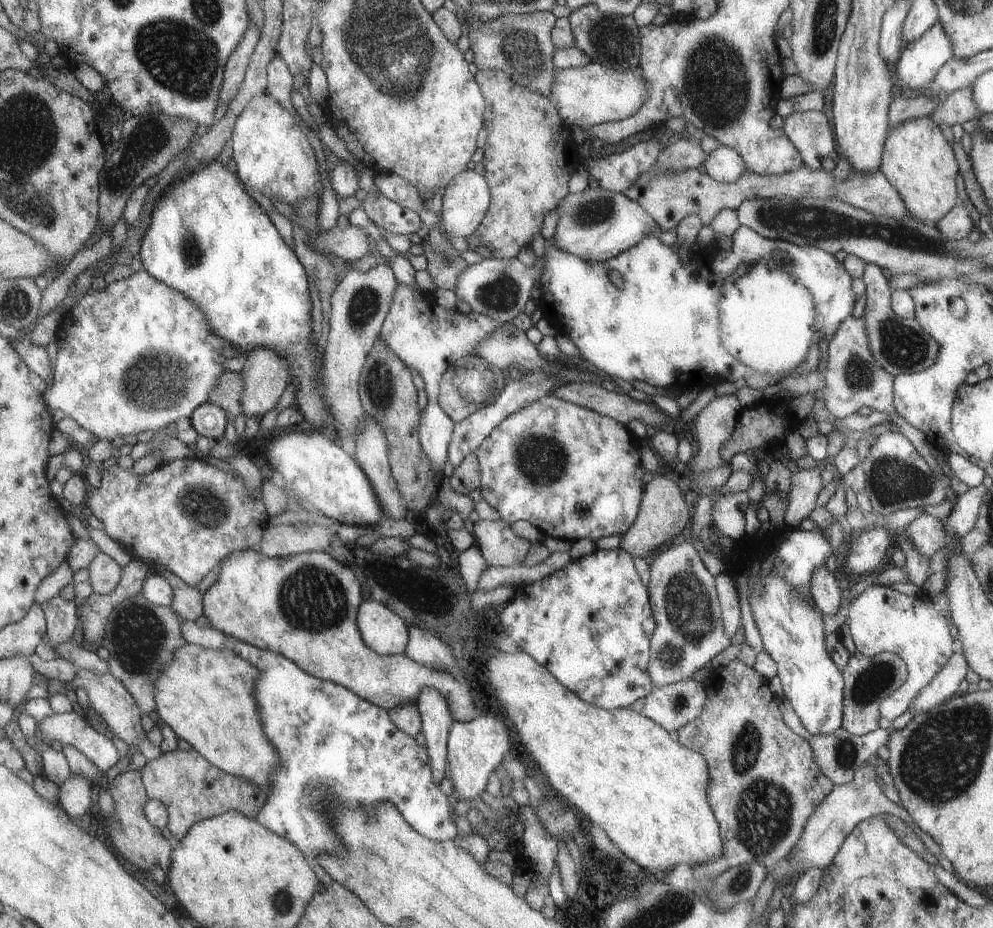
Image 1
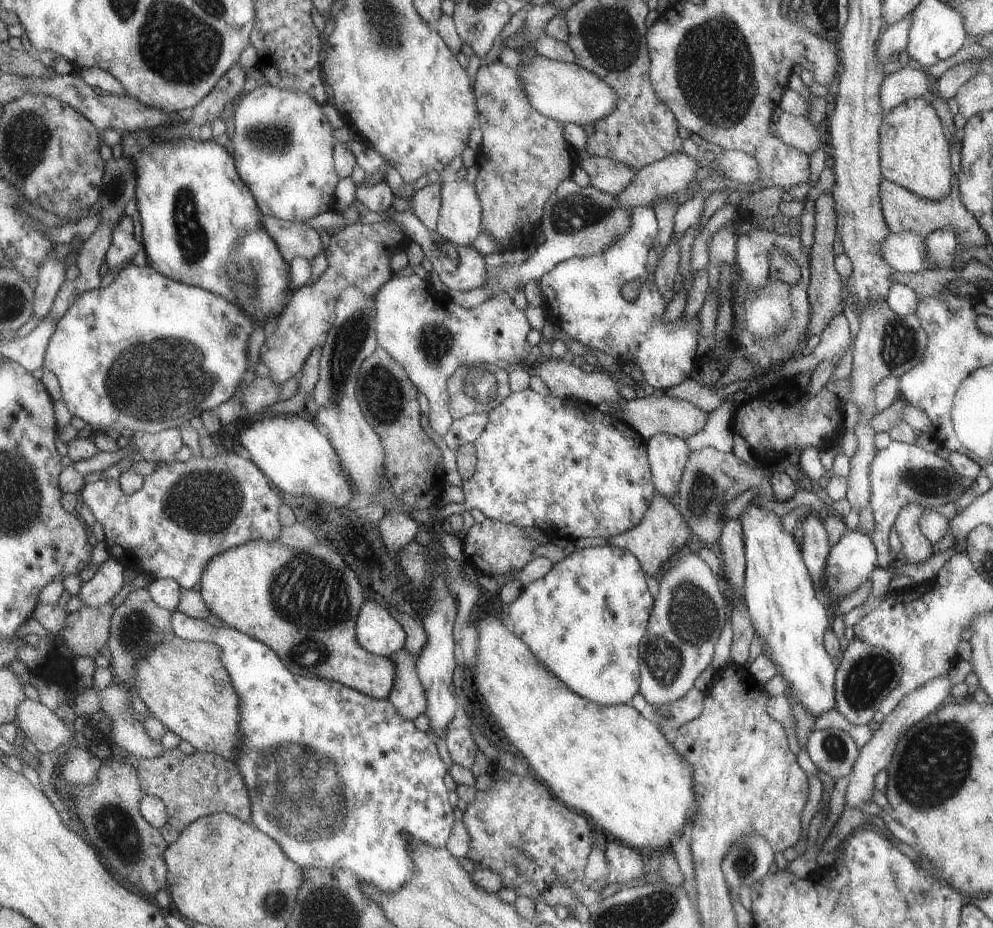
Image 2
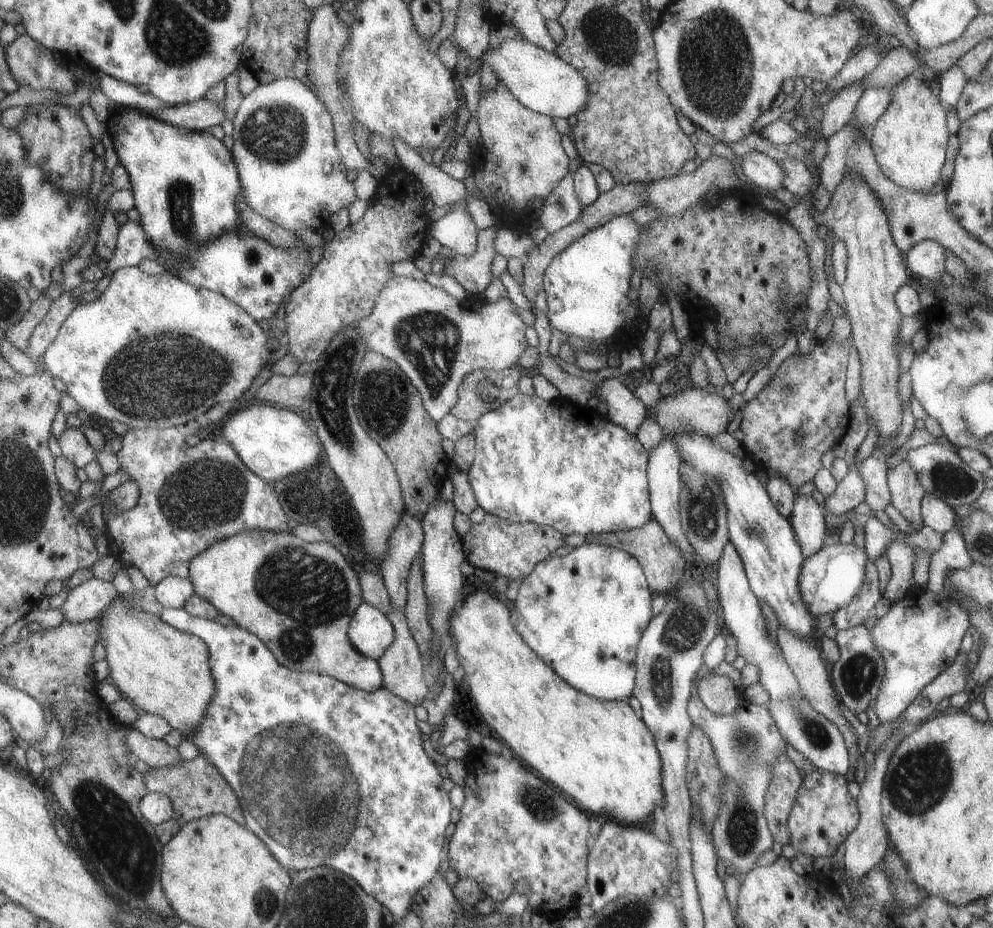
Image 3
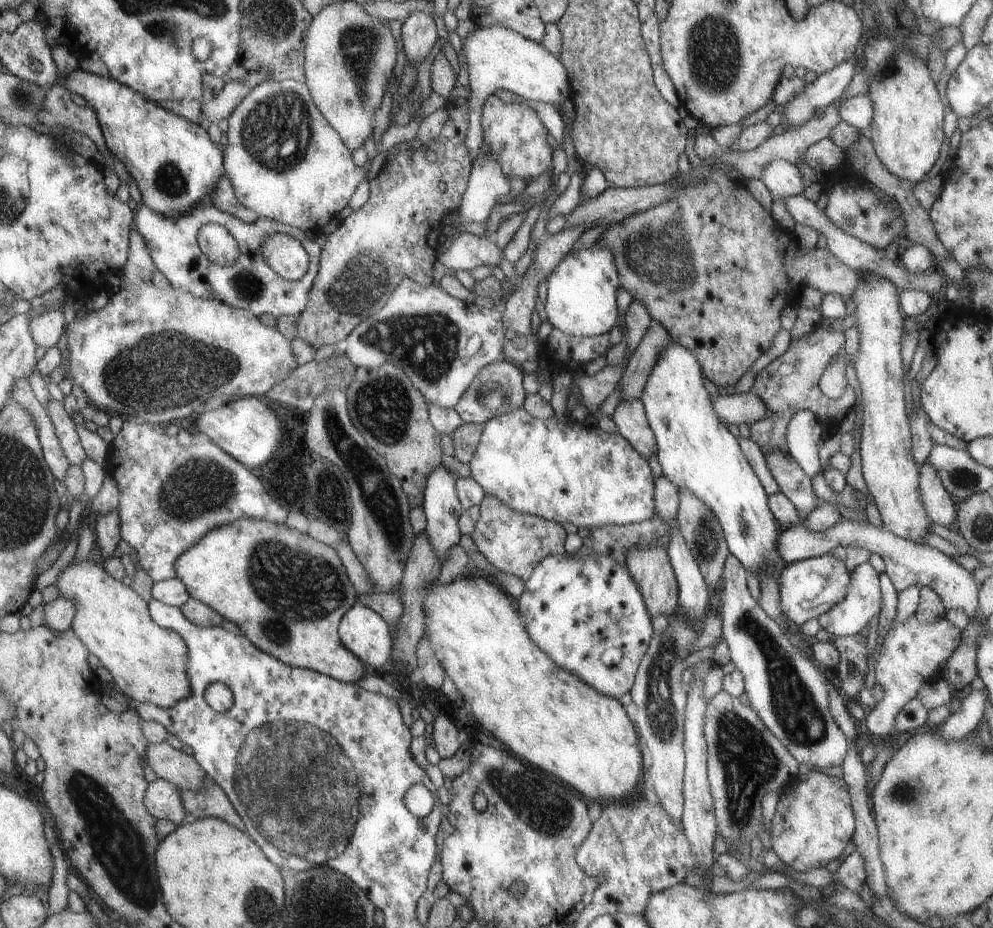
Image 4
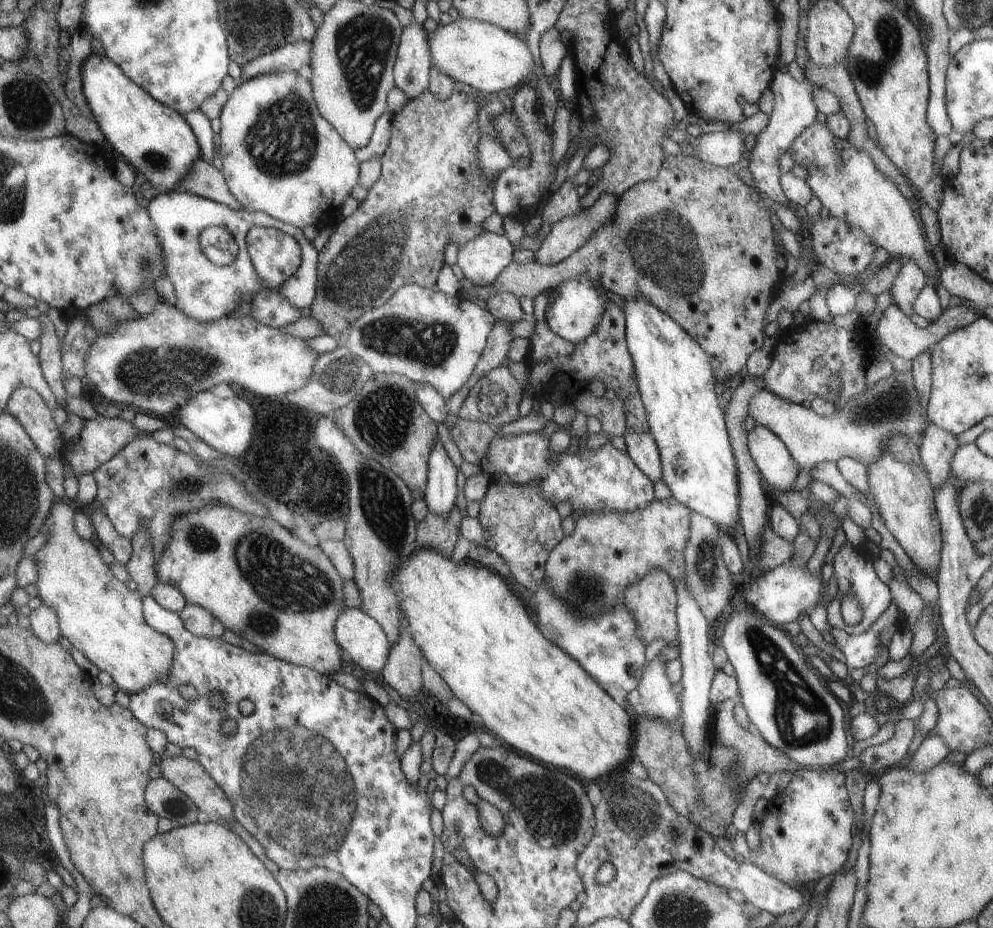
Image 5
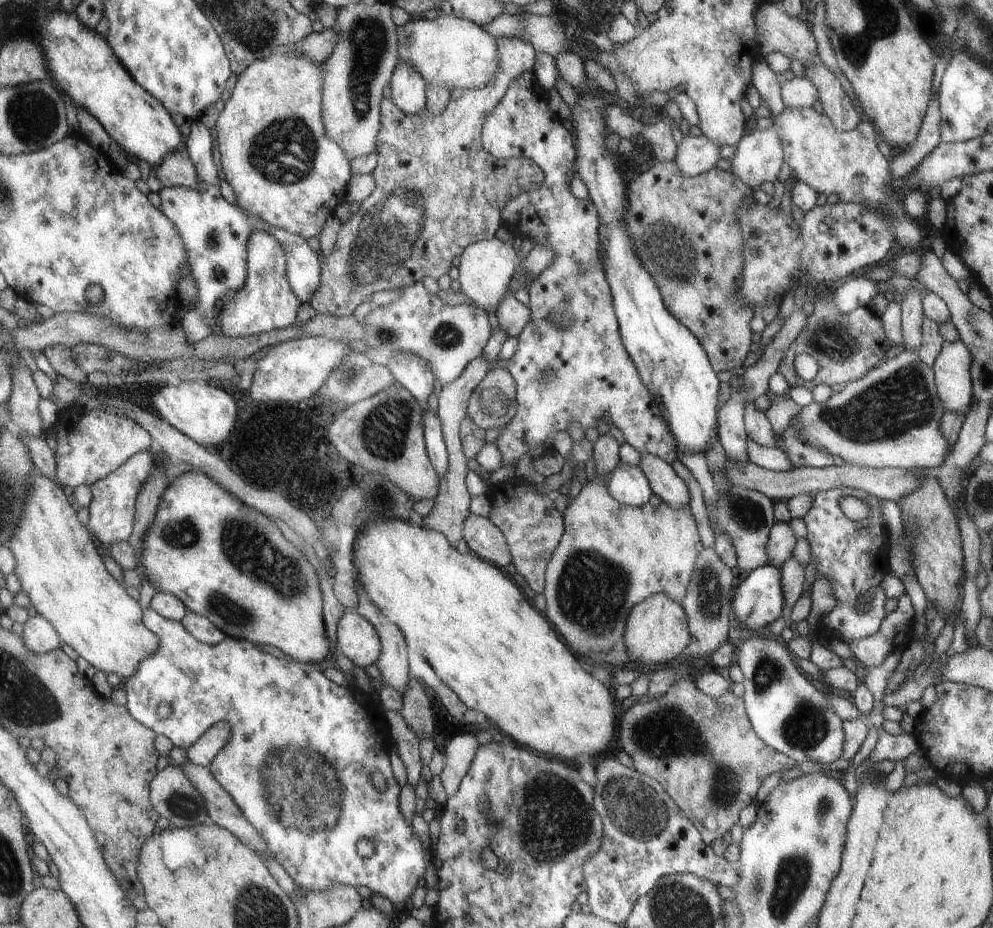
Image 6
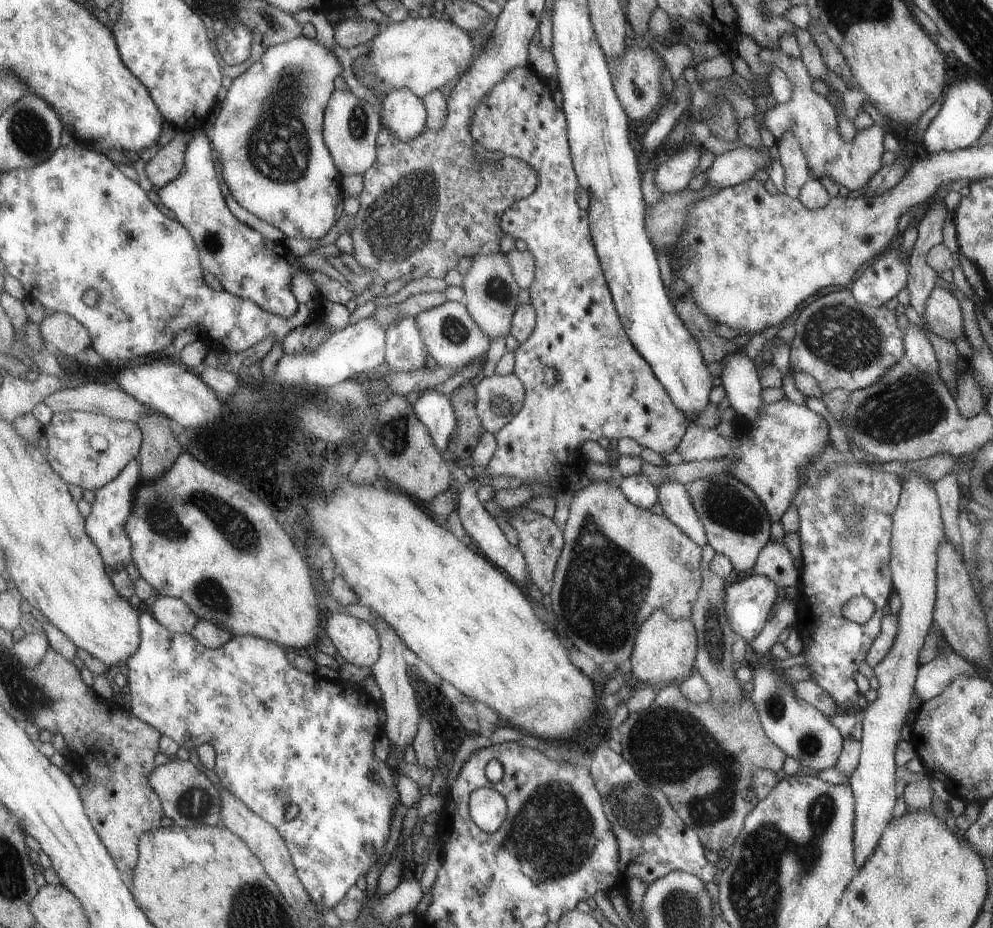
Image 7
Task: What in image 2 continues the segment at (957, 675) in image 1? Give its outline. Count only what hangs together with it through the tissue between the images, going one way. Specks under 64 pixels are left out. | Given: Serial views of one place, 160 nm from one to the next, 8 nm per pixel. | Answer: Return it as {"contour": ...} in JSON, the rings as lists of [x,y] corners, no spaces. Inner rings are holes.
{"contour":[[[947,675],[937,676],[917,688],[916,691],[909,692],[909,695],[904,697],[894,711],[887,716],[880,717],[879,728],[872,732],[869,741],[860,749],[855,766],[848,775],[849,780],[845,788],[843,808],[847,806],[847,808],[861,810],[861,808],[873,806],[873,792],[875,792],[873,790],[873,778],[878,772],[884,770],[891,761],[897,740],[901,738],[901,734],[907,732],[907,728],[916,724],[921,718],[926,718],[930,713],[934,713],[950,699],[950,690],[953,685],[950,684]]]}

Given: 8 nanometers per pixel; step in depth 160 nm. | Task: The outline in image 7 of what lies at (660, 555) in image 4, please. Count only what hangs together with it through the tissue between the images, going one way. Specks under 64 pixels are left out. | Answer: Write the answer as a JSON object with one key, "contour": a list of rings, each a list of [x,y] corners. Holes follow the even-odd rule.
{"contour":[[[657,609],[640,624],[628,658],[631,673],[645,685],[679,684],[689,678],[696,658],[697,636],[695,625],[689,619],[673,619]]]}

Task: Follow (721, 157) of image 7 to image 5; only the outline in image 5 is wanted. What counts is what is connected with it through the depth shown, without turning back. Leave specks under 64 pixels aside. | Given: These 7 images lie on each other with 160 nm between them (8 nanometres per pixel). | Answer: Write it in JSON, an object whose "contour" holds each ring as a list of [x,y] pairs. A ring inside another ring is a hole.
{"contour":[[[778,70],[772,76],[772,87],[770,88],[774,96],[772,112],[768,116],[765,128],[755,135],[755,143],[748,157],[747,168],[757,190],[766,194],[769,200],[787,205],[792,210],[795,208],[787,202],[783,189],[780,187],[778,160],[788,150],[795,136],[814,121],[816,106],[812,101],[812,86],[813,84],[805,79],[802,81],[793,79],[787,72],[782,73]]]}

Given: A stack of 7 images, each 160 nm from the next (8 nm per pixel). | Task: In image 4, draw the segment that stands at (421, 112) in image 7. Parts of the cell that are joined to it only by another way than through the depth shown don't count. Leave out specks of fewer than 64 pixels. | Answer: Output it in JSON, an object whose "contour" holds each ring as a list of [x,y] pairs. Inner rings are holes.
{"contour":[[[411,11],[402,20],[400,28],[406,61],[413,62],[418,67],[438,38],[433,18],[424,11]]]}

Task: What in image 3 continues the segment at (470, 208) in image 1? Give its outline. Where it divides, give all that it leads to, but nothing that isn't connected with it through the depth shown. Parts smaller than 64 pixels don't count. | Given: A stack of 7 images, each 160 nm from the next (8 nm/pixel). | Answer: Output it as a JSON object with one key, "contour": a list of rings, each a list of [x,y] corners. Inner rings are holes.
{"contour":[[[455,207],[430,223],[429,234],[440,246],[450,248],[453,254],[468,257],[475,252],[477,230],[466,208]]]}

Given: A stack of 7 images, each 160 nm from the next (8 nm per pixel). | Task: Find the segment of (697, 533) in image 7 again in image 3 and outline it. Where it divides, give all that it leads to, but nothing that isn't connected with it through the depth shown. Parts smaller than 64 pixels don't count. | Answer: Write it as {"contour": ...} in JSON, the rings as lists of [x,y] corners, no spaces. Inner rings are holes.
{"contour":[[[620,377],[603,379],[597,385],[597,394],[605,401],[613,424],[621,425],[622,429],[635,435],[643,418],[646,417],[643,403],[621,384]]]}

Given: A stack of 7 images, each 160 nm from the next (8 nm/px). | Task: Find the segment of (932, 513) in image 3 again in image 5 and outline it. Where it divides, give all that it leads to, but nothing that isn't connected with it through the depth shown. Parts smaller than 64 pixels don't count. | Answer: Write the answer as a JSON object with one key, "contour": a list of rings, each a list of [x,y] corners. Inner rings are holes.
{"contour":[[[931,422],[924,428],[919,453],[933,490],[948,477],[949,463],[957,447],[956,435],[952,432]]]}

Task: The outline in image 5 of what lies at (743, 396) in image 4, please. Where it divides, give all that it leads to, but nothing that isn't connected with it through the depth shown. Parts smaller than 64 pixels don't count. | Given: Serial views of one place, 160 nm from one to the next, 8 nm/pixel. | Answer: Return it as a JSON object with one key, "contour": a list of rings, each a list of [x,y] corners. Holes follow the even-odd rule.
{"contour":[[[895,371],[885,378],[880,378],[864,391],[852,394],[843,404],[835,408],[830,416],[816,414],[811,408],[805,408],[799,403],[792,403],[788,400],[779,398],[776,394],[761,389],[756,392],[748,402],[747,415],[751,416],[755,425],[768,428],[774,435],[777,435],[789,454],[798,465],[798,475],[793,479],[790,491],[804,492],[808,481],[811,480],[808,470],[818,462],[835,462],[838,458],[848,456],[855,462],[860,462],[866,468],[870,464],[880,459],[886,445],[895,435],[905,435],[912,441],[919,444],[924,428],[924,418],[922,417],[922,404],[920,396],[915,390],[912,373],[909,371]]]}

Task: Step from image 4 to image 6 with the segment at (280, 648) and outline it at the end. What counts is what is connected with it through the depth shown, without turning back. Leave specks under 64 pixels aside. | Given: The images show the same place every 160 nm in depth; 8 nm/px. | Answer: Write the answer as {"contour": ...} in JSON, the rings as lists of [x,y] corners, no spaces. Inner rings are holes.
{"contour":[[[192,469],[170,482],[144,538],[142,554],[146,576],[158,592],[174,594],[187,611],[207,617],[226,636],[275,646],[300,663],[316,664],[330,651],[313,566],[281,536],[269,518],[263,518],[205,473]]]}

